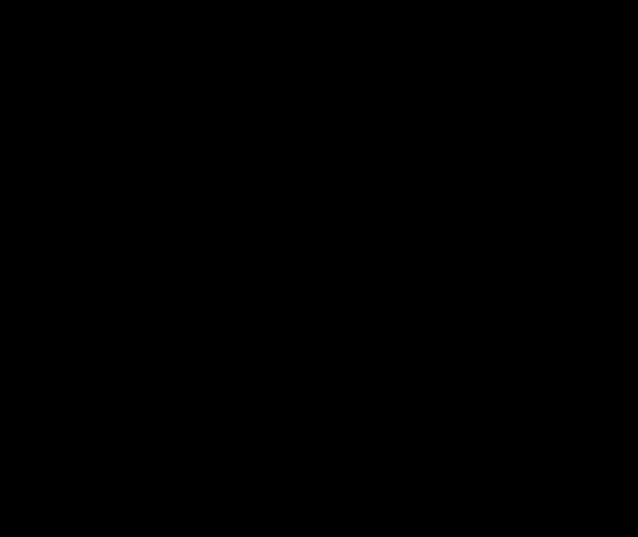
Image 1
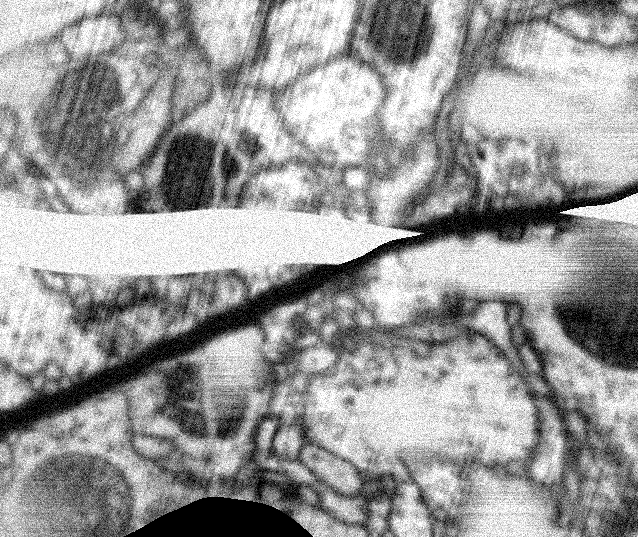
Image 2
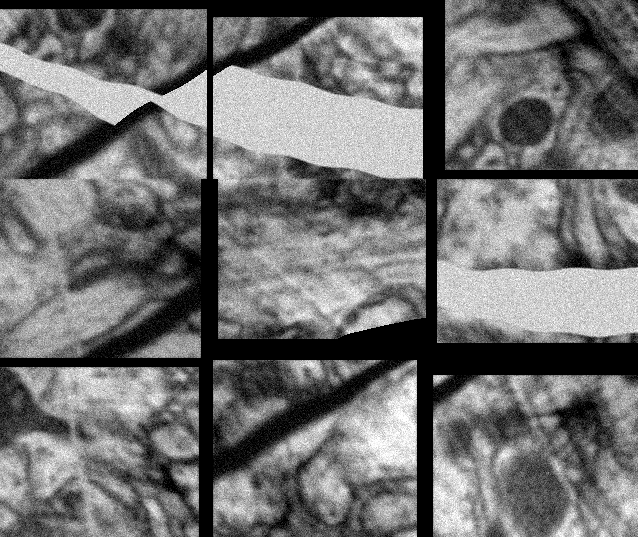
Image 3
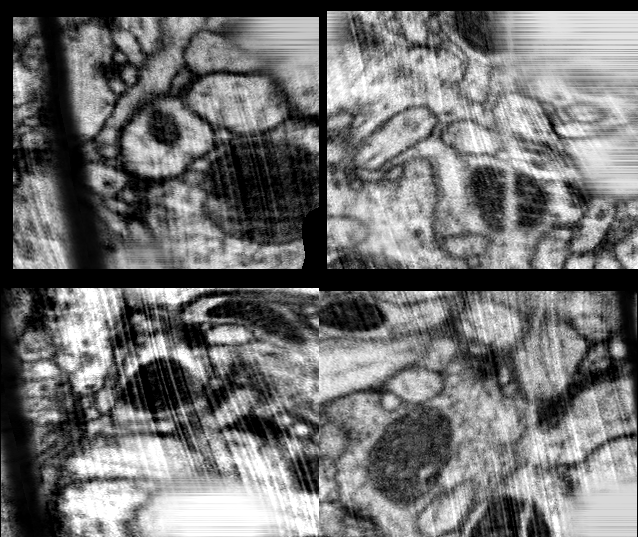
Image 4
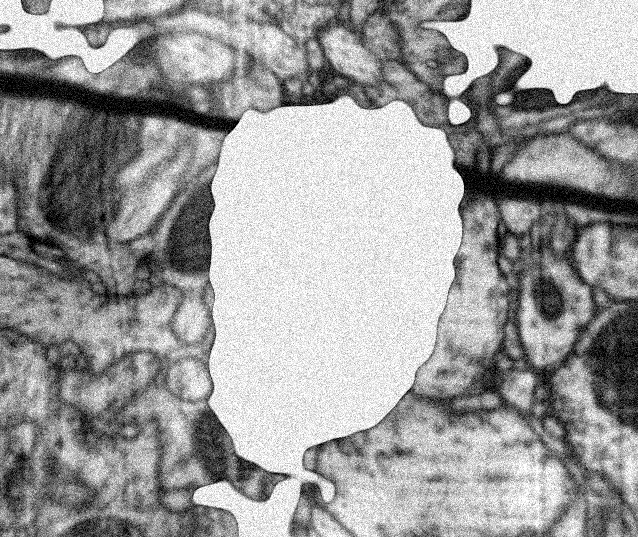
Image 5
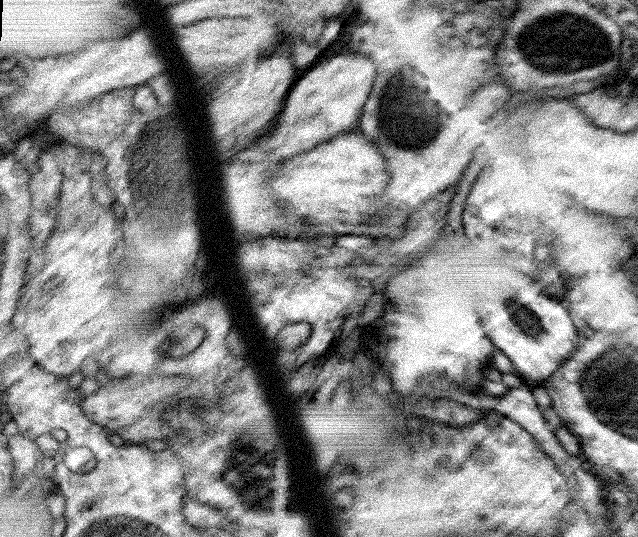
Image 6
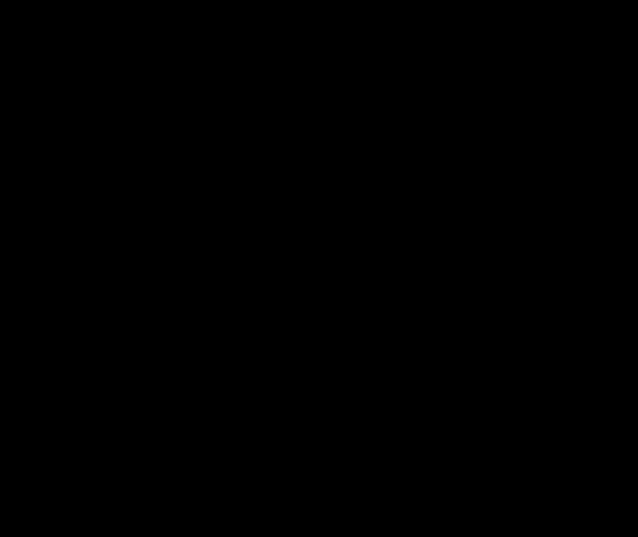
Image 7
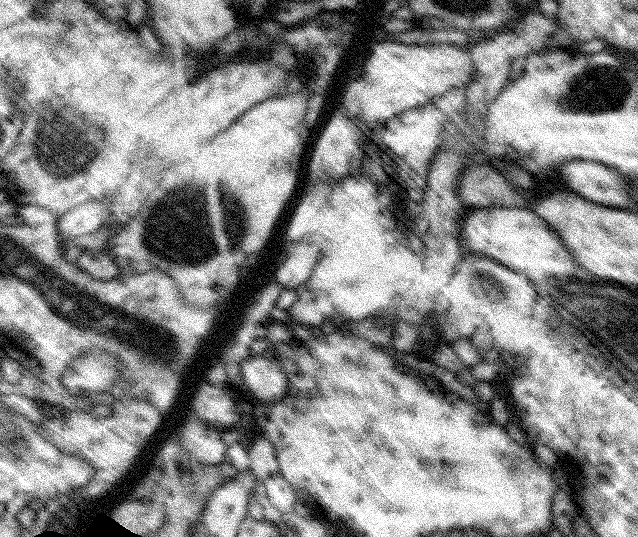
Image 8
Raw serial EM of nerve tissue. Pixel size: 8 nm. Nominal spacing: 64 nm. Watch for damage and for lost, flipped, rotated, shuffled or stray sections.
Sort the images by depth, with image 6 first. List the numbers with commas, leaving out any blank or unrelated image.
6, 2, 5, 4, 8, 3

